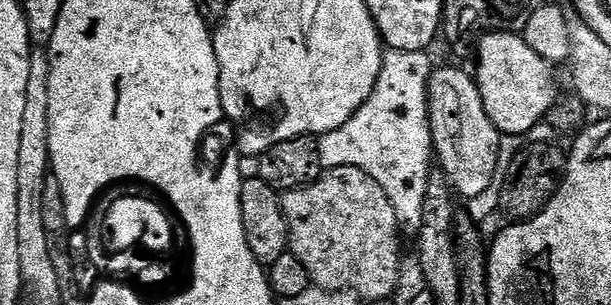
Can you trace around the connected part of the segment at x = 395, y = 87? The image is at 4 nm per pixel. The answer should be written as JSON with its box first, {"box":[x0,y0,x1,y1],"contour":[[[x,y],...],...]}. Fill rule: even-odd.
{"box":[319,48,434,234],"contour":[[[388,48],[384,53],[382,70],[370,98],[338,130],[319,137],[320,163],[325,169],[350,166],[366,170],[390,198],[390,206],[396,211],[396,223],[408,234],[415,234],[422,226],[422,201],[426,198],[428,174],[434,166],[434,149],[432,147],[432,127],[428,121],[428,83],[434,71],[434,63],[427,51],[411,52]]]}

